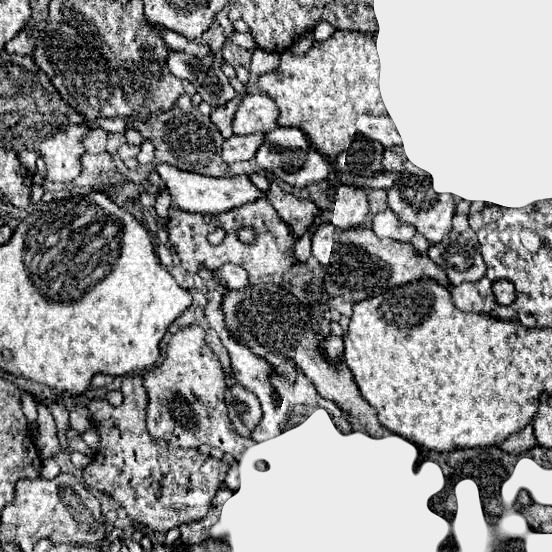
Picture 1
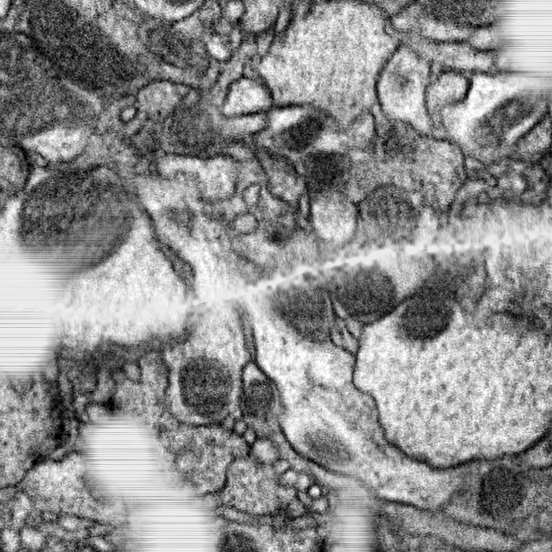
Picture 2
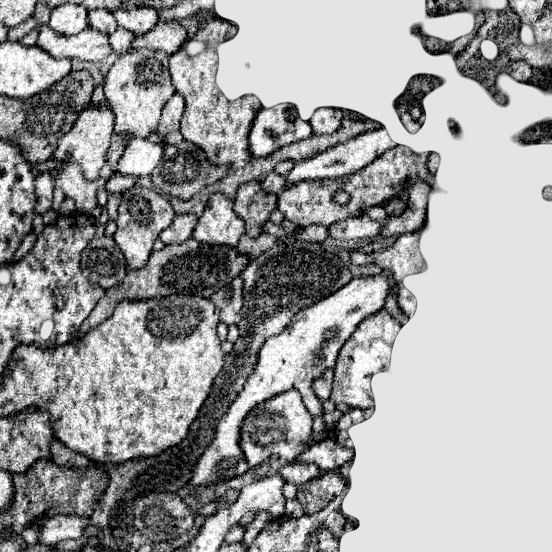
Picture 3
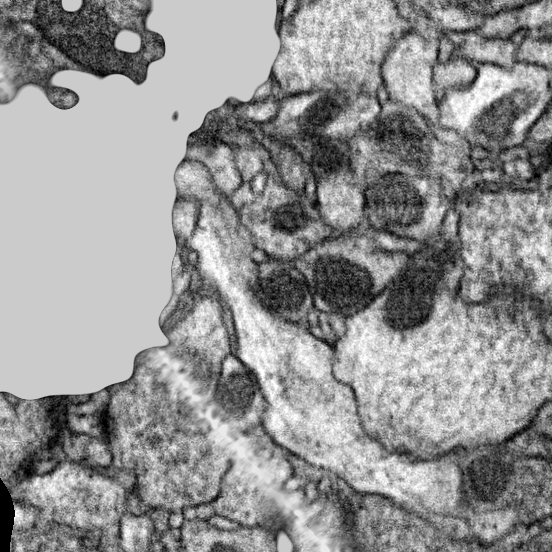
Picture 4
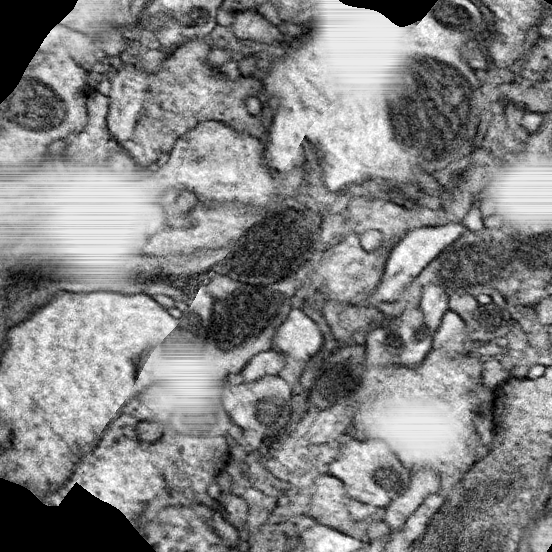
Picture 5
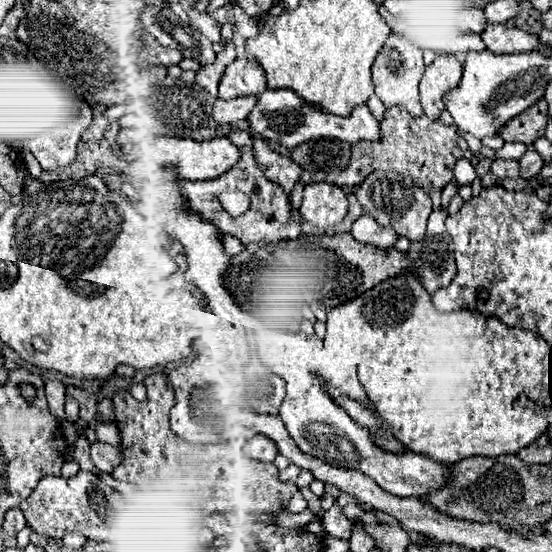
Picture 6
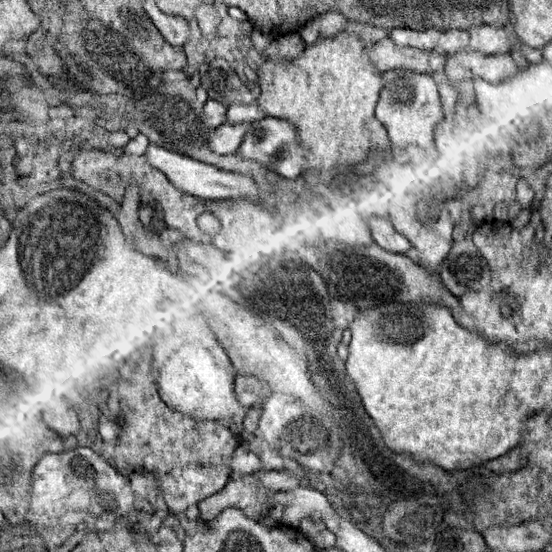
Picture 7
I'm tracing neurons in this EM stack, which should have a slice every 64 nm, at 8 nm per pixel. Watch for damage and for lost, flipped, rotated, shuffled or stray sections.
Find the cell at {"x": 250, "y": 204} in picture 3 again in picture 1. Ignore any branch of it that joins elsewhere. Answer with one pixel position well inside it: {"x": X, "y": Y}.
{"x": 299, "y": 214}

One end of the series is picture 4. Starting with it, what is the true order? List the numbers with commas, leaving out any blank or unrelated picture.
4, 2, 6, 1, 5, 7, 3

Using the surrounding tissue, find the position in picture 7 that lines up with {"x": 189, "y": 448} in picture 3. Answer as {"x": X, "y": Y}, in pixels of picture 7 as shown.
{"x": 378, "y": 457}

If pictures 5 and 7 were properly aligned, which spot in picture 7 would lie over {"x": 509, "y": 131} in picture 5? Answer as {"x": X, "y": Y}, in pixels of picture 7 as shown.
{"x": 44, "y": 159}

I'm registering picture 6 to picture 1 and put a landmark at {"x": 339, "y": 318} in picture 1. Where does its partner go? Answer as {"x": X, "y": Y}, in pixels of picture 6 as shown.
{"x": 314, "y": 321}

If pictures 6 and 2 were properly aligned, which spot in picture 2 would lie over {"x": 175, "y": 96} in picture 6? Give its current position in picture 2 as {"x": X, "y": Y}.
{"x": 181, "y": 113}

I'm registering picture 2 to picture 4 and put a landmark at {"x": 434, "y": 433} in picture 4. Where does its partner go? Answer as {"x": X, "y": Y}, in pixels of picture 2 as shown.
{"x": 455, "y": 441}

